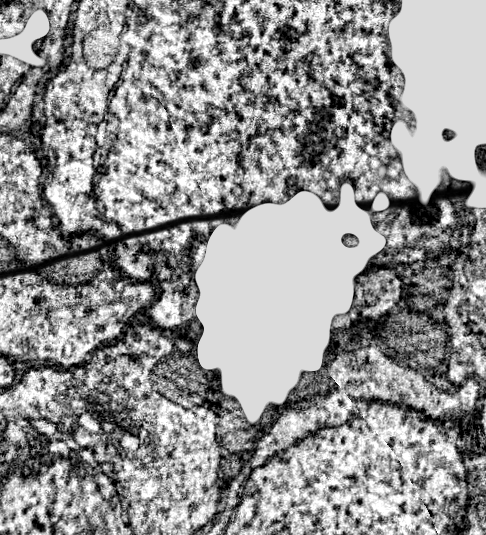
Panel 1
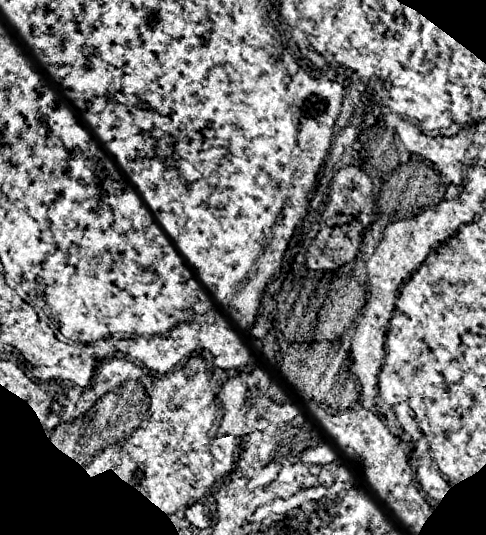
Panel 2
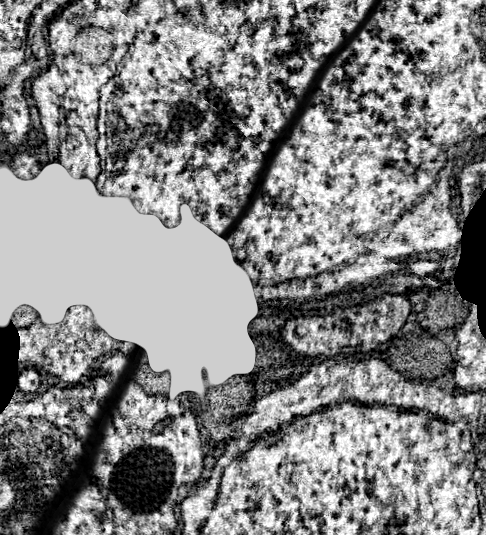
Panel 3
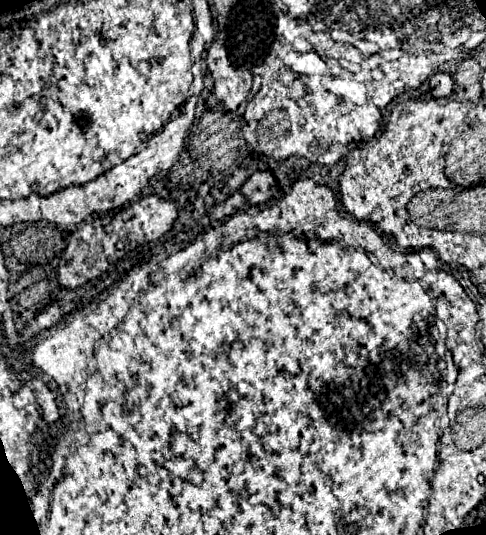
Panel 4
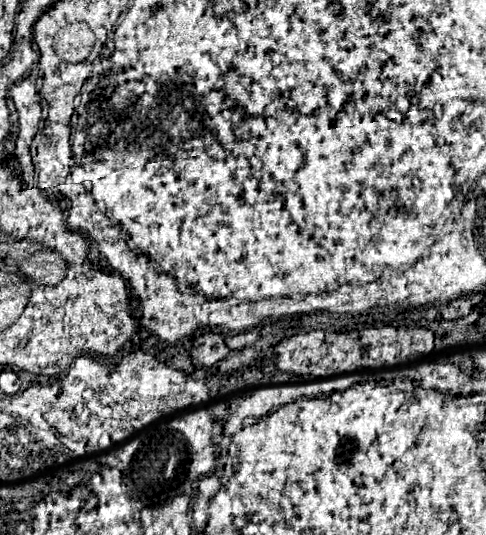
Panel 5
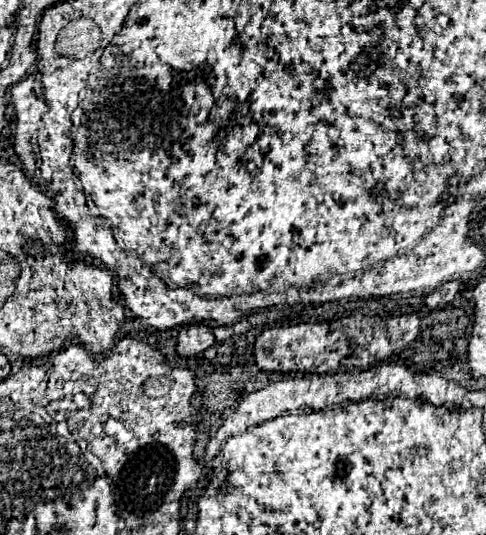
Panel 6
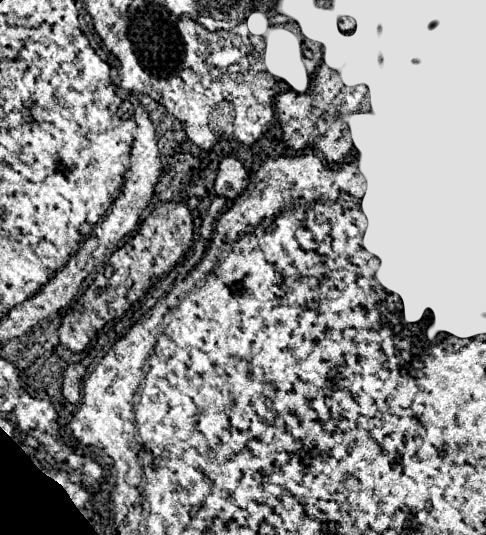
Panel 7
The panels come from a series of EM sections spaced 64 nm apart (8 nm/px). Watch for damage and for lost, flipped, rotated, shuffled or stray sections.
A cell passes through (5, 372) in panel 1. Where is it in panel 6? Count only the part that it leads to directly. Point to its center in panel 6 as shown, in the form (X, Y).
(0, 366)

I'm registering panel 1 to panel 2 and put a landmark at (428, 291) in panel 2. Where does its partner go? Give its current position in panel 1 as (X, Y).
(361, 437)

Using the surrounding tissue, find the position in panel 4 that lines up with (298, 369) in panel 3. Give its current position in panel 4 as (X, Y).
(142, 189)

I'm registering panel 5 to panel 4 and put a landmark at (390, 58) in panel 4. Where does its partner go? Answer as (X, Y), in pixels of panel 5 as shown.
(48, 422)

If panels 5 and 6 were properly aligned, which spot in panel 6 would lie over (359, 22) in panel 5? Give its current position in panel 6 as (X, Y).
(368, 15)

